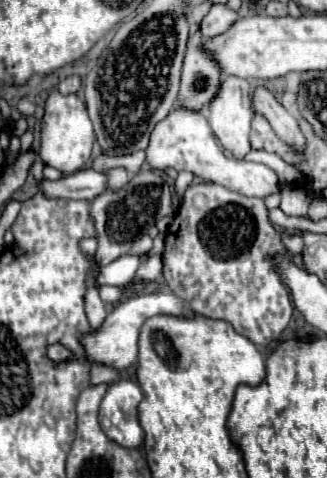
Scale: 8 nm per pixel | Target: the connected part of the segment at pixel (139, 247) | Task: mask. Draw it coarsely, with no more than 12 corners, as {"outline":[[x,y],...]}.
{"outline":[[146,233],[140,235],[130,253],[146,253],[153,245],[153,239]]}

